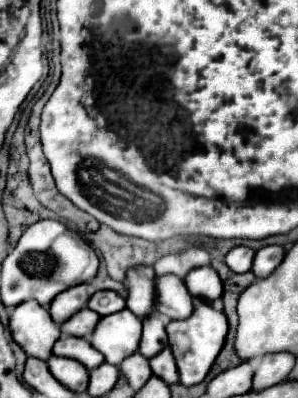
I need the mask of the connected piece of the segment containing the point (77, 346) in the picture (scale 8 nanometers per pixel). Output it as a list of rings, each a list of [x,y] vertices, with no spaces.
[[[61,335],[57,343],[53,345],[53,355],[57,357],[69,357],[79,363],[83,363],[89,371],[99,367],[105,359],[103,355],[91,347],[91,343],[83,337],[73,337],[73,335]]]

